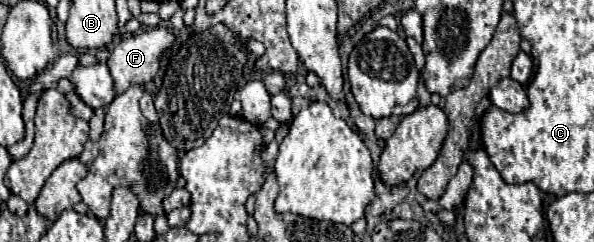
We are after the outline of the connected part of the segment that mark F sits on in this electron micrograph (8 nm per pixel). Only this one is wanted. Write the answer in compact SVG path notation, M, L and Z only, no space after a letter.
M154 27L154 29L148 29L148 31L142 31L142 33L136 33L136 35L130 35L130 37L124 37L112 51L110 59L108 59L108 67L110 67L110 73L114 77L114 83L116 83L116 93L124 93L130 85L144 85L148 81L152 81L158 73L158 67L160 67L160 59L164 55L164 51L168 47L172 47L176 41L174 33L168 29L168 27Z

